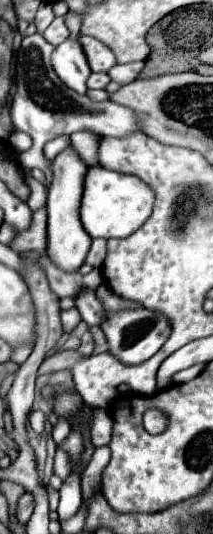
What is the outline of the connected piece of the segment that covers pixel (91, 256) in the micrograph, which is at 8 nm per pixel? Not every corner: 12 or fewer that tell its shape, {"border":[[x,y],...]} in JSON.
{"border":[[92,239],[86,263],[98,269],[106,257],[106,239]]}

